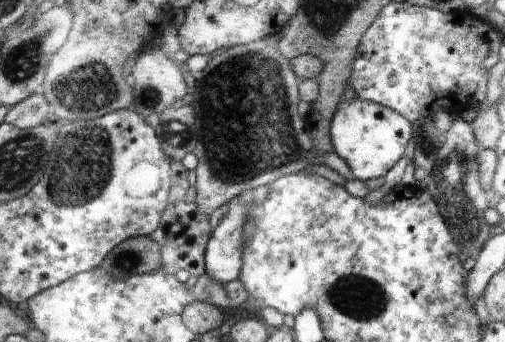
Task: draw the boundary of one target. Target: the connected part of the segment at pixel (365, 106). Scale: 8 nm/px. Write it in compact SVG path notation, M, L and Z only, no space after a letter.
M341 99L339 108L330 122L330 136L333 138L333 152L346 160L355 179L366 183L385 177L403 157L410 157L411 123L401 113L375 101Z

